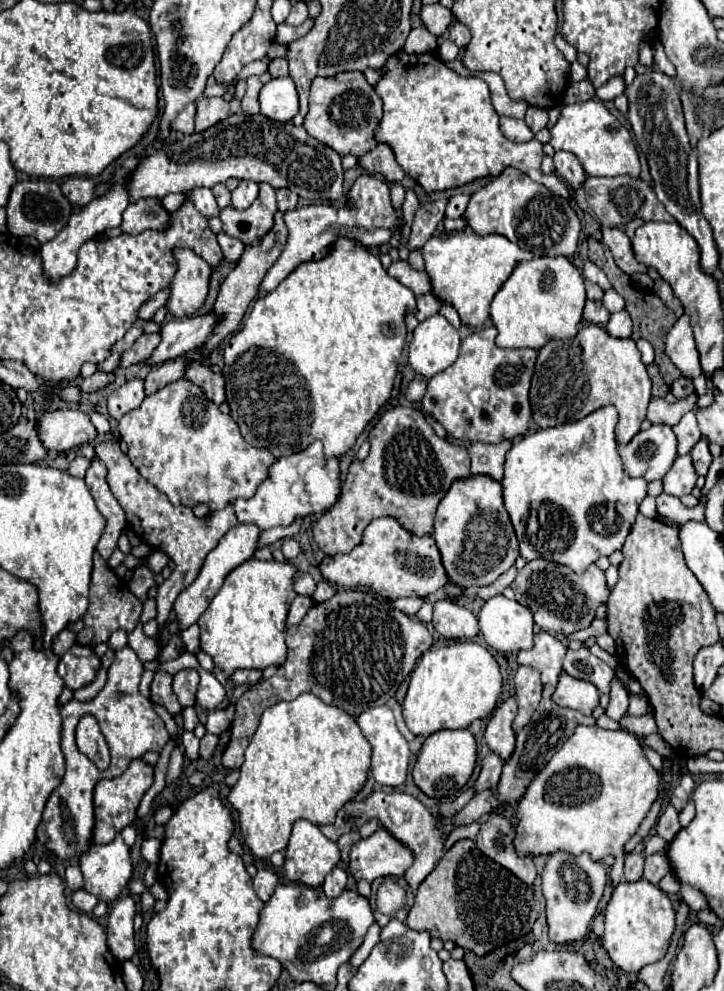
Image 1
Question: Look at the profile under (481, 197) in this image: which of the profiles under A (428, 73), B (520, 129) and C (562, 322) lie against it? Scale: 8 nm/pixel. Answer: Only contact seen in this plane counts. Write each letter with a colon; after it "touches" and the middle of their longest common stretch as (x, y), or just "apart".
A: touches (532, 179)
B: apart
C: touches (552, 256)

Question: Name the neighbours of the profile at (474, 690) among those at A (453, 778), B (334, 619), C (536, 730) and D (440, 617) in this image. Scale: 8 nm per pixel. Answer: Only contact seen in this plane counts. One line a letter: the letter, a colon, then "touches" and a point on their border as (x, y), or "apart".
A: touches (443, 729)
B: touches (419, 659)
C: apart
D: touches (459, 639)

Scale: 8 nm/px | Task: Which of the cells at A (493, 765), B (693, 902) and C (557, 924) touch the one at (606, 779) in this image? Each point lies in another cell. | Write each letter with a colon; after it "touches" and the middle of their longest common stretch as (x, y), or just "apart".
A: apart
B: apart
C: touches (576, 855)

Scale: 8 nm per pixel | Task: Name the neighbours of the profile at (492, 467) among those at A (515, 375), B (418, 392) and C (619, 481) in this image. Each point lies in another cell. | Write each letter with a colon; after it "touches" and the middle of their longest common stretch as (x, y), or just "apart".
A: touches (491, 442)
B: apart
C: touches (504, 460)

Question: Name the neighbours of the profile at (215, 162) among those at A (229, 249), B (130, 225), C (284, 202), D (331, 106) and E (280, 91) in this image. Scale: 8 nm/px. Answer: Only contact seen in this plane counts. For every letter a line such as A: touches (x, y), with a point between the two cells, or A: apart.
A: apart
B: touches (145, 197)
C: touches (290, 190)
D: touches (321, 142)
E: touches (274, 120)

